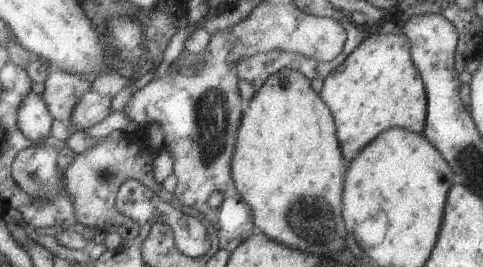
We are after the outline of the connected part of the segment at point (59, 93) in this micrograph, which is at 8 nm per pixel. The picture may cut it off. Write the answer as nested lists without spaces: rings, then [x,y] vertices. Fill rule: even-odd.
[[[53,67],[41,95],[52,119],[68,123],[80,98],[90,90],[92,82],[80,75],[72,75]]]

